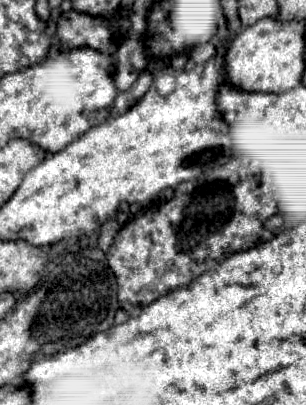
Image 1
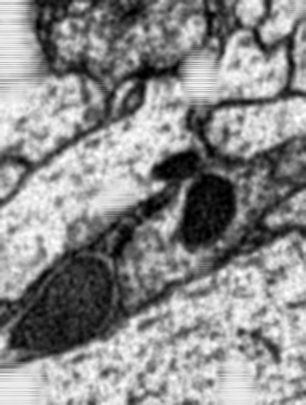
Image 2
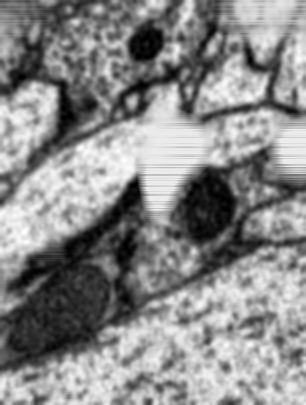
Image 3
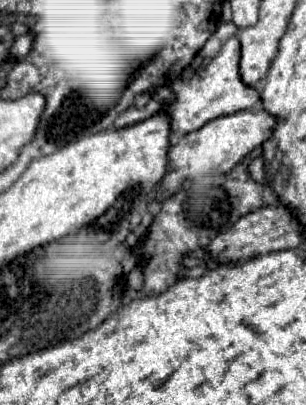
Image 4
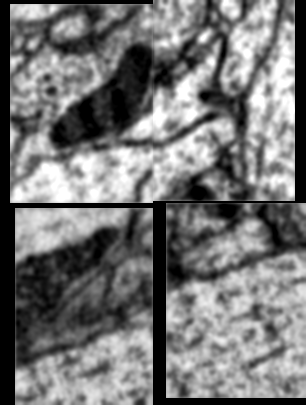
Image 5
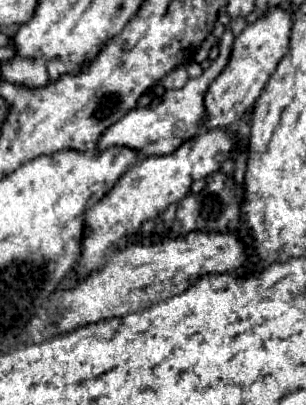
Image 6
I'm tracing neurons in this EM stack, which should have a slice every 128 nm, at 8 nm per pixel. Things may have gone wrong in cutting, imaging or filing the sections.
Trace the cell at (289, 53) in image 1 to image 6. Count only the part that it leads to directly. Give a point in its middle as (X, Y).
(156, 130)

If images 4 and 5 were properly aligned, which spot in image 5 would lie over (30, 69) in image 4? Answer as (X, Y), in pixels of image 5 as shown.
(39, 73)

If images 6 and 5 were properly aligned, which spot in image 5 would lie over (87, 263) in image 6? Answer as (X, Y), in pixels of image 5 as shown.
(101, 268)

